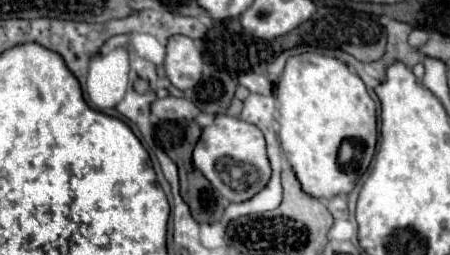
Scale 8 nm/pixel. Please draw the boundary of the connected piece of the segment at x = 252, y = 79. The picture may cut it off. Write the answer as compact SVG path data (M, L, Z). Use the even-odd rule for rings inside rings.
M248 73L240 77L240 85L248 87L252 93L264 93L264 95L272 95L274 93L274 83L270 81L268 75L256 75L256 73Z

